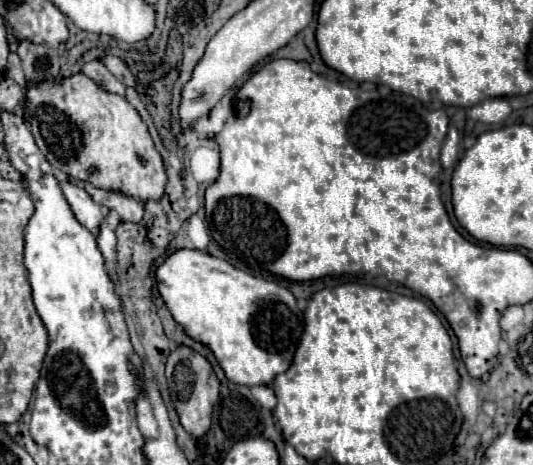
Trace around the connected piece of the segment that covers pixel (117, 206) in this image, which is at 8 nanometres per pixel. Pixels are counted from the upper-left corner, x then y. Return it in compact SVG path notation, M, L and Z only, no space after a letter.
M70 179L72 184L80 186L93 198L95 204L99 206L105 206L107 210L111 212L117 212L119 218L123 222L141 222L143 220L143 214L145 214L145 208L141 202L135 202L133 198L127 198L119 192L107 192L107 190L99 190L95 186L91 186L89 182L81 182L74 179Z

